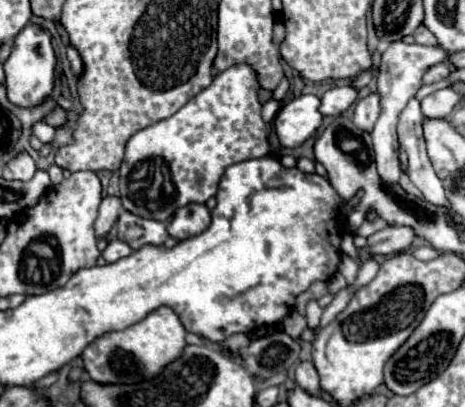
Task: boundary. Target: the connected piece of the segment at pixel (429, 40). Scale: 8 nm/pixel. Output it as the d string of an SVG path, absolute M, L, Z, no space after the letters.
M423 24L413 32L413 36L415 36L415 42L417 42L417 44L423 44L423 46L437 46L437 44L439 44L437 38L435 38Z

